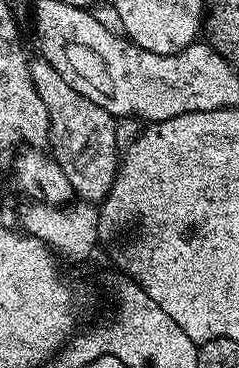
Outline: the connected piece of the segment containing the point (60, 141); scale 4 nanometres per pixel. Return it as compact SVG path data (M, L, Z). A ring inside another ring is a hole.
M42 57L30 60L31 76L37 93L41 93L41 101L45 101L47 112L51 118L49 151L61 165L61 173L69 177L69 185L75 190L82 202L102 204L107 198L109 189L115 180L115 172L121 161L121 142L116 131L116 116L110 115L101 105L93 105L89 97L81 97L53 65L49 65Z

